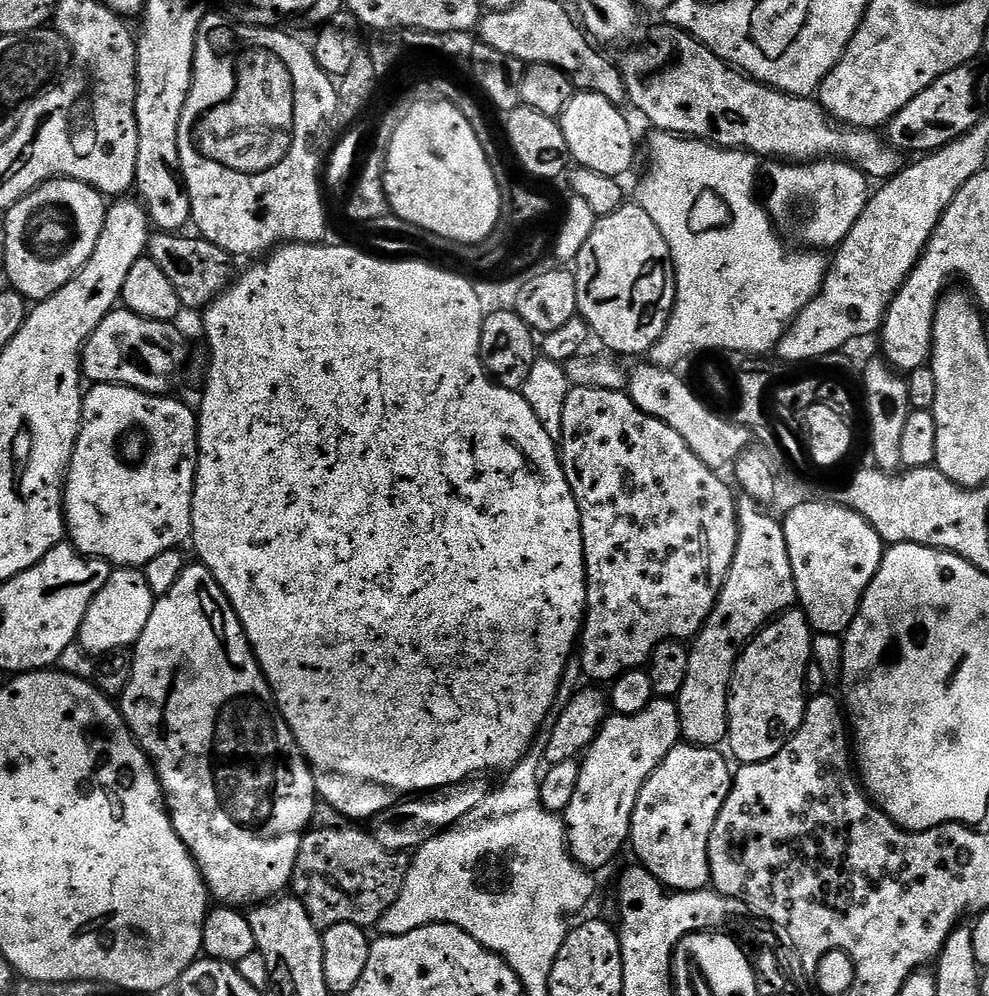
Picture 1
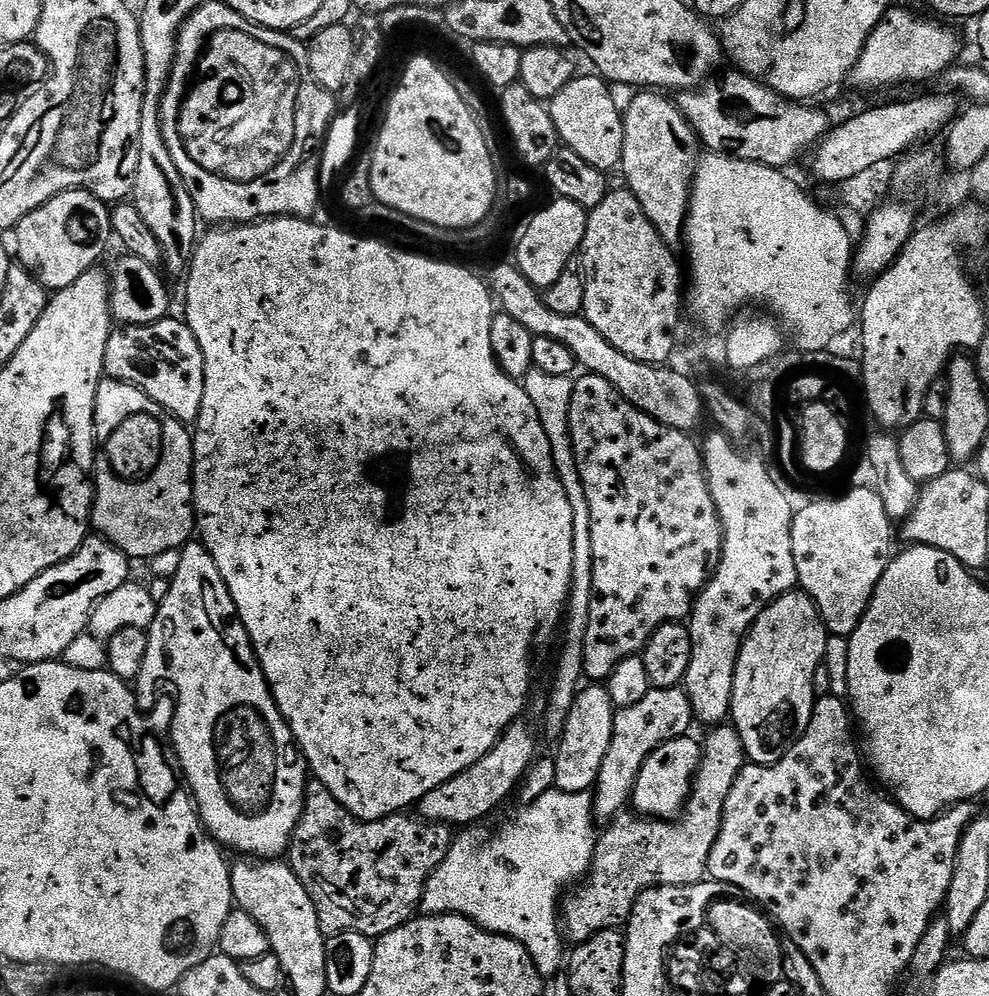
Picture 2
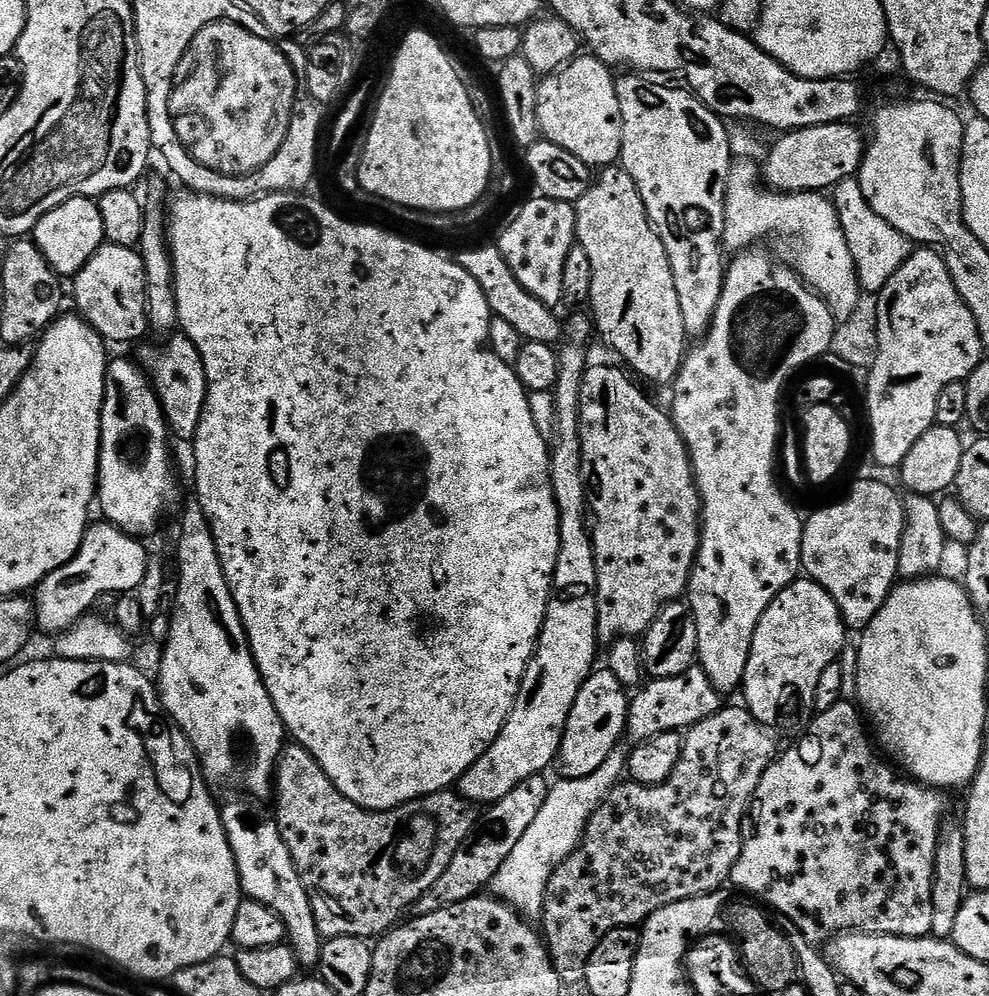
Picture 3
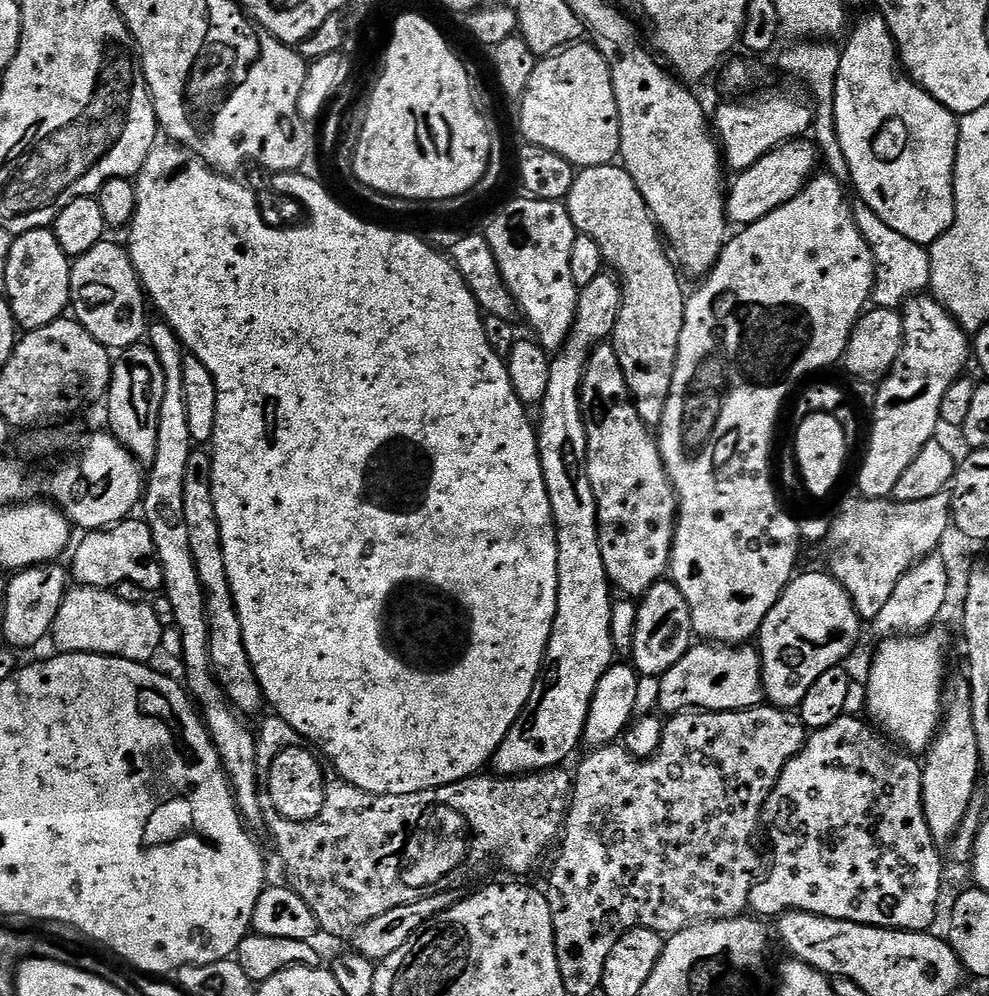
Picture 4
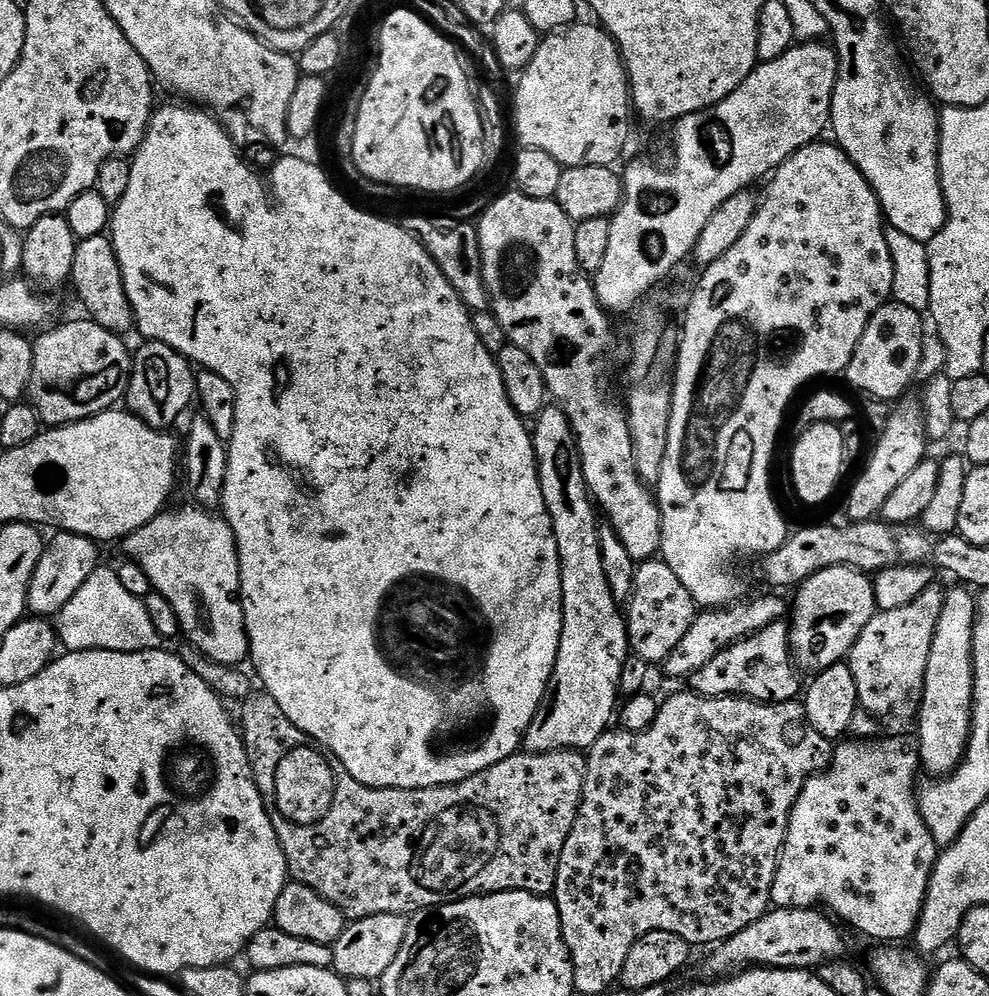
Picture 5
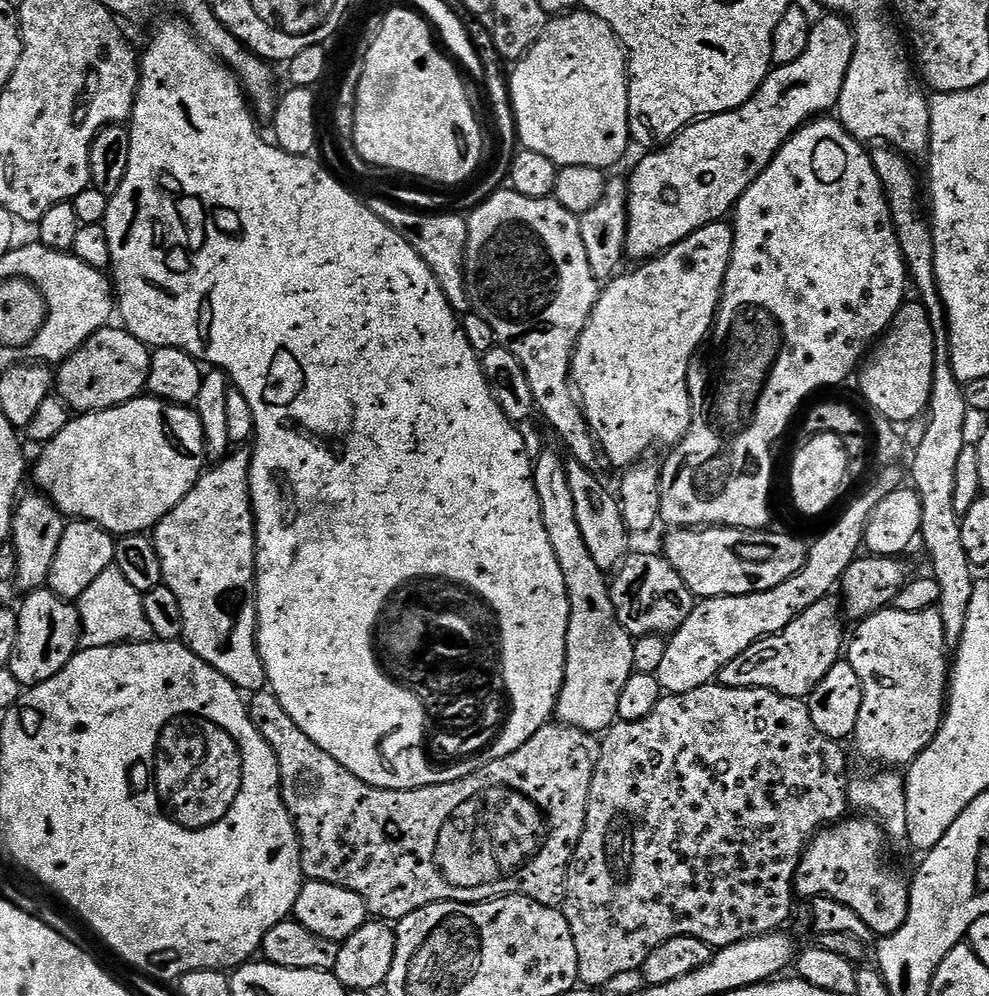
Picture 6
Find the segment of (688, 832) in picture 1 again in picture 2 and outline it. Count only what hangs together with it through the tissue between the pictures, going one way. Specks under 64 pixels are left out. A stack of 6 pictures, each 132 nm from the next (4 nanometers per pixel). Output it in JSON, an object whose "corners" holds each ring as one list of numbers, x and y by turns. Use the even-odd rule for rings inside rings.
{"corners":[[691,735,675,736,670,742,660,744,658,750,654,750,650,754,650,758,646,758,646,762,636,779,636,788,632,791,630,801,631,807,639,815,671,821,673,818,679,817,680,813,684,811,684,803,688,801,688,795,692,792,692,781,696,779,696,774,700,771,702,755,701,741,692,739]]}

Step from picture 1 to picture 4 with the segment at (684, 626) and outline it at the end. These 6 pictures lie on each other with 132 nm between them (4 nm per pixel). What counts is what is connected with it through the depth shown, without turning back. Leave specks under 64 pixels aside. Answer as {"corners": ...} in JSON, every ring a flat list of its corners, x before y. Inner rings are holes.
{"corners":[[605,342,599,345,588,360,588,369,584,372,584,381,580,383,580,409,584,411,584,425,588,431,588,477,596,495,596,513,600,519,600,549,602,550,602,560,606,562,606,574,617,593,625,592,628,596,640,598,650,590,650,586,654,586,659,580,665,579,666,573,669,571,672,563,672,539,676,533,678,501,676,491,672,489,668,472,664,469,664,459,660,456,657,437,653,433,652,436,648,433,649,425,638,414,635,403,630,399,628,386,624,383,624,370,611,343]]}

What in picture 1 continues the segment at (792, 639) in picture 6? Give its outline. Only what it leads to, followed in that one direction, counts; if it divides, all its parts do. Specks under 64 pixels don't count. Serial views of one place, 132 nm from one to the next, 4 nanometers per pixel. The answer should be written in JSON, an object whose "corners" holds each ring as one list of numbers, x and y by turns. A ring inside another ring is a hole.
{"corners":[[653,698,638,714,629,716,609,715,600,725,600,732,593,738,591,746,579,761,578,786,574,786,574,798,562,813,568,838,568,850,577,864,589,870,604,868,629,843,632,835,632,815,638,802,642,786,650,778,652,771,666,758,666,754,681,743,680,709,672,698]]}

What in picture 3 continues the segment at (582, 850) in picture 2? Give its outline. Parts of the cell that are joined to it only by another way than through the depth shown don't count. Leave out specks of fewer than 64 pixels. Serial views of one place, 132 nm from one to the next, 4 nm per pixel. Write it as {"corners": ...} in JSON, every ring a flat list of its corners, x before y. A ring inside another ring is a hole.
{"corners":[[621,742,610,754,610,758,606,758,606,762,602,762,602,766,594,770,594,774,577,780,560,778,557,779,557,784,553,783,549,787,546,806,538,810,538,818,534,818,534,823,526,830,526,834,522,834,518,846,514,846,510,853,510,858,502,862,502,870,494,874,490,892,495,899,515,908,529,922,539,921,543,917,546,886,554,870,559,864,566,862,570,854,576,852,594,810,598,810,610,790,614,790,625,779,629,751,629,745]]}

